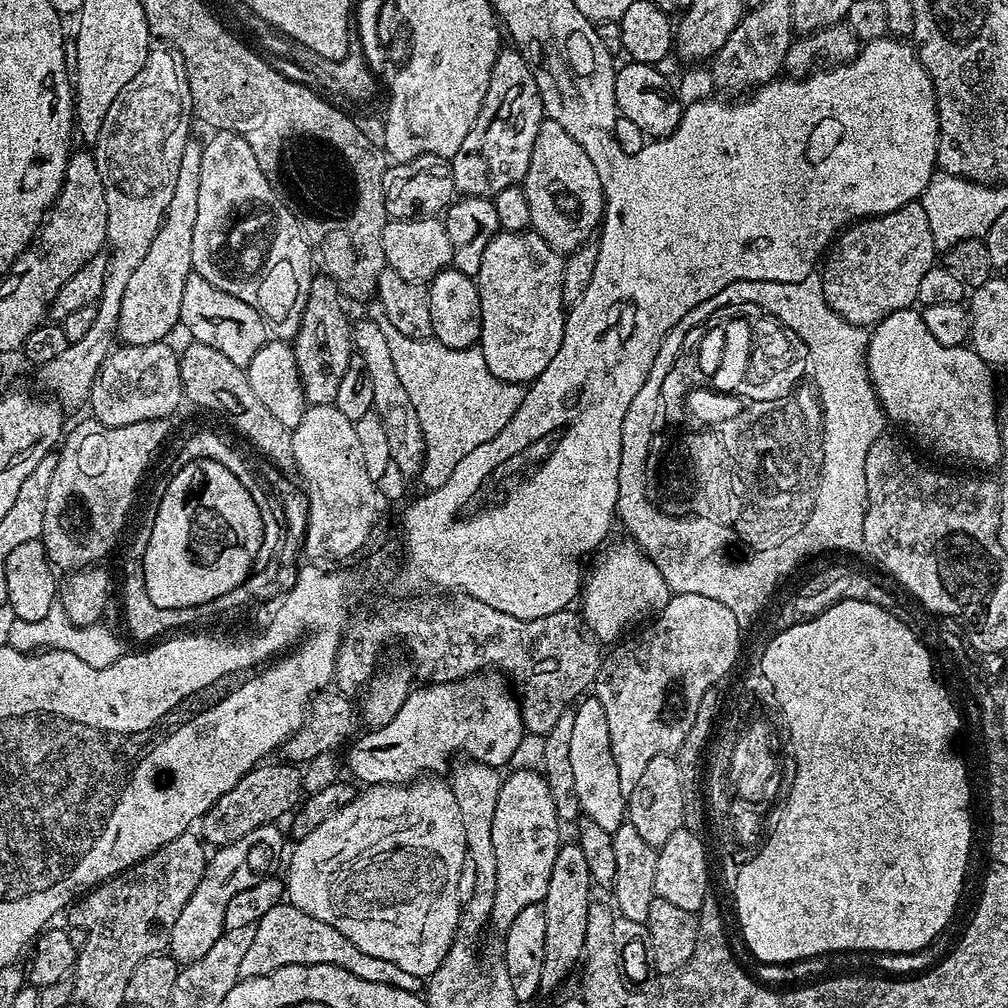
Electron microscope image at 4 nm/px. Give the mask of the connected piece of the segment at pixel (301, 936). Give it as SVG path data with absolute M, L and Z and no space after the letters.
M287 902L275 904L254 925L254 942L250 951L242 957L238 974L241 980L249 980L270 974L282 966L338 966L366 982L378 982L382 986L394 986L398 990L415 993L422 988L421 977L394 966L394 962L382 962L382 958L362 954L362 950L358 950L346 934L334 930L334 926L326 926L326 922L318 922L318 918L310 918L310 914Z

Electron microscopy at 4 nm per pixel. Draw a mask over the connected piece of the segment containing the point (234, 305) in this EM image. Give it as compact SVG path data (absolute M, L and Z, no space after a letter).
M192 271L186 278L186 287L182 290L182 310L180 311L182 328L192 335L191 339L198 344L205 344L218 354L226 354L230 362L247 366L250 358L258 354L258 350L269 339L270 333L264 319L259 316L242 298L234 298L234 294L226 294L226 290L218 290L211 282L206 282Z

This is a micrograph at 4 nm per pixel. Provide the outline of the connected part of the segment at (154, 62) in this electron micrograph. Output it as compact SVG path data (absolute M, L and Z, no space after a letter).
M149 47L142 70L138 70L118 98L114 98L94 145L98 174L106 190L107 247L110 249L102 294L94 305L94 326L90 326L86 338L68 344L54 362L38 368L41 386L52 388L51 395L61 409L80 408L83 404L85 407L89 403L92 384L99 377L108 353L113 351L112 340L117 339L118 314L122 310L122 294L126 294L126 282L130 282L134 270L138 270L138 262L146 258L146 250L150 250L150 242L154 242L154 234L158 234L158 226L164 220L166 206L170 206L178 166L182 163L182 149L190 139L188 131L192 124L194 113L184 60L171 47Z

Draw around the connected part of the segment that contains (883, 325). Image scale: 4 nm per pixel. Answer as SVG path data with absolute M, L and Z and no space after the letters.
M915 307L903 308L871 329L868 338L868 377L884 407L884 415L900 428L905 428L914 439L924 439L932 452L953 460L956 464L969 464L969 469L995 469L1000 463L1000 421L993 369L971 347L942 346L926 330L923 315Z

